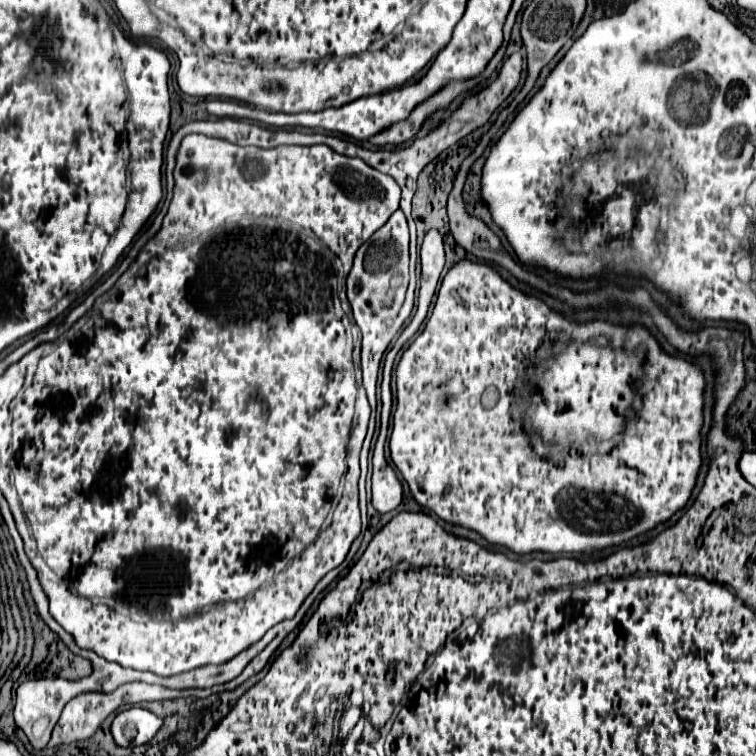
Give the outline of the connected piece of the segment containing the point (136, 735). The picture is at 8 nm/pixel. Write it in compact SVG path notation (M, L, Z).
M131 707L115 715L111 723L111 735L119 747L143 745L147 743L161 727L161 719L147 709Z

